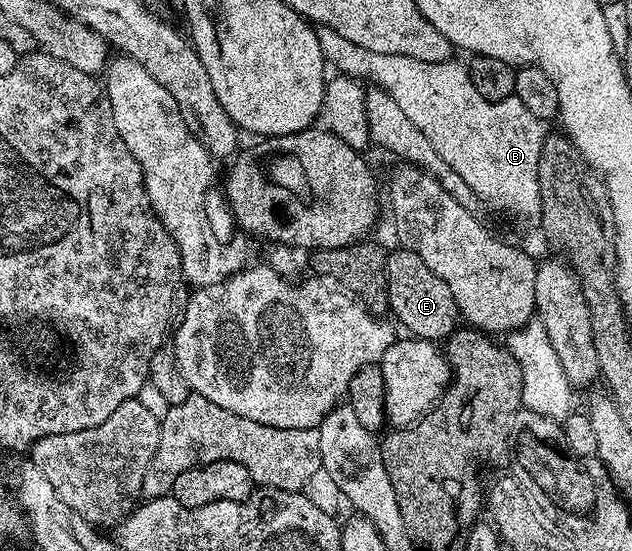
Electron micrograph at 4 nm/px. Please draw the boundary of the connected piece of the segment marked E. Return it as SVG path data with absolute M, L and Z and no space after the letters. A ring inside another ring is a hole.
M399 246L387 253L387 306L390 315L400 325L408 328L412 337L420 340L446 341L447 337L455 331L461 317L459 307L449 291L449 286L415 252Z

